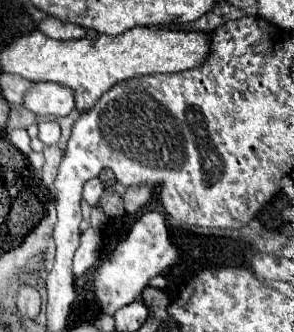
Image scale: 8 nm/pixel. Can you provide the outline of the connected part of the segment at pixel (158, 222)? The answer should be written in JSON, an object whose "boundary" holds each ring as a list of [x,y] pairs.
{"boundary":[[[149,211],[133,225],[127,241],[119,243],[111,255],[101,259],[101,265],[95,269],[91,277],[91,293],[99,301],[103,313],[113,315],[119,307],[139,299],[141,291],[149,285],[151,277],[165,273],[177,261],[179,261],[179,251],[167,239],[163,213]]]}

